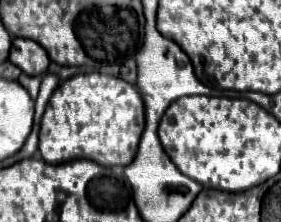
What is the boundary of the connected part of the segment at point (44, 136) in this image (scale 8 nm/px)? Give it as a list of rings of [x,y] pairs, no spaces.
[[[100,73],[76,75],[58,85],[56,93],[50,97],[42,123],[40,123],[40,155],[48,163],[64,163],[68,159],[92,159],[100,165],[128,165],[138,149],[140,135],[144,131],[144,103],[140,93],[118,77],[108,77]]]

